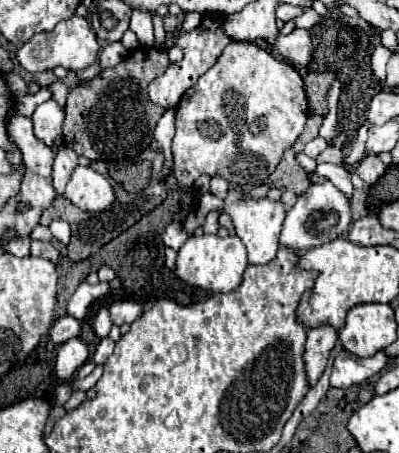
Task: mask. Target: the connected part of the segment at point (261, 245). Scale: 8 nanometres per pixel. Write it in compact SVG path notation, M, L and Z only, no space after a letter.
M229 190L223 210L231 216L237 236L247 246L249 264L267 264L267 262L271 262L275 258L275 254L277 254L279 232L281 232L281 226L283 226L283 220L285 220L283 204L281 202L271 202L269 198L253 200L247 192Z

